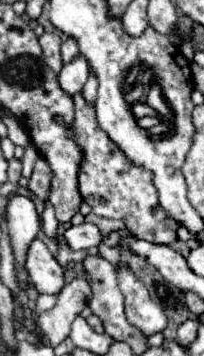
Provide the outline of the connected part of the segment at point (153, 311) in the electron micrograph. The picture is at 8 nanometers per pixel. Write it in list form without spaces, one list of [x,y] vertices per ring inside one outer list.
[[[123,264],[117,268],[117,274],[119,274],[119,288],[125,296],[127,320],[135,328],[139,328],[145,336],[163,332],[167,328],[167,316],[157,304],[153,304],[147,288]]]

